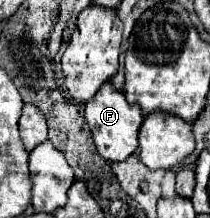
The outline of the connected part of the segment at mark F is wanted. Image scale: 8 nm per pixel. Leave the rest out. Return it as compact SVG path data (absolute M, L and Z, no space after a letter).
M106 82L98 90L98 94L86 102L84 116L86 116L86 124L88 124L88 128L94 136L96 148L98 148L102 158L120 162L120 160L126 160L130 154L136 152L136 148L138 148L138 130L140 130L140 124L142 124L144 116L142 116L138 104L130 106L126 102L124 92L116 90L110 82Z

